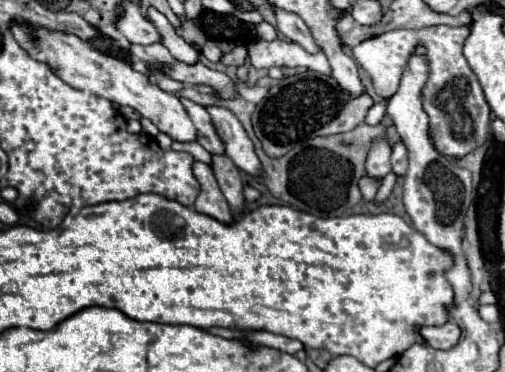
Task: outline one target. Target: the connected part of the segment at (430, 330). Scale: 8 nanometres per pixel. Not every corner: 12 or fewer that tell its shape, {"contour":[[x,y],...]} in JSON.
{"contour":[[455,320],[421,328],[427,346],[449,350],[459,342]]}

